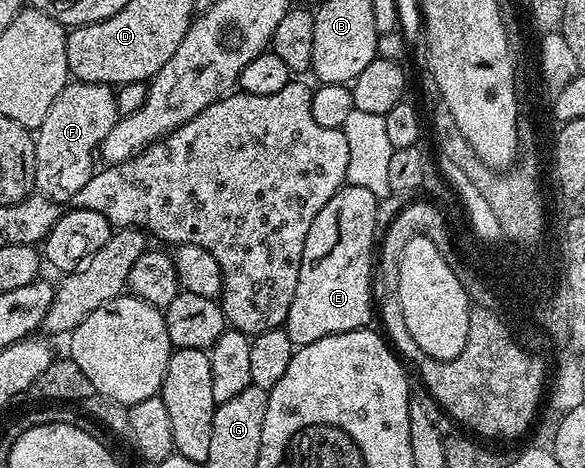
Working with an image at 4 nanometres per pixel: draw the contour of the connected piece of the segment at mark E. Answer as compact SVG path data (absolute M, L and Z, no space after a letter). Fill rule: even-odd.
M348 184L337 190L334 198L318 210L318 218L314 218L314 226L310 226L310 234L306 234L306 246L302 250L298 270L298 290L294 290L294 302L290 302L290 314L284 320L283 329L293 346L318 342L318 338L326 338L330 334L353 332L365 327L371 316L373 319L374 245L378 240L376 202L376 196L369 190Z

